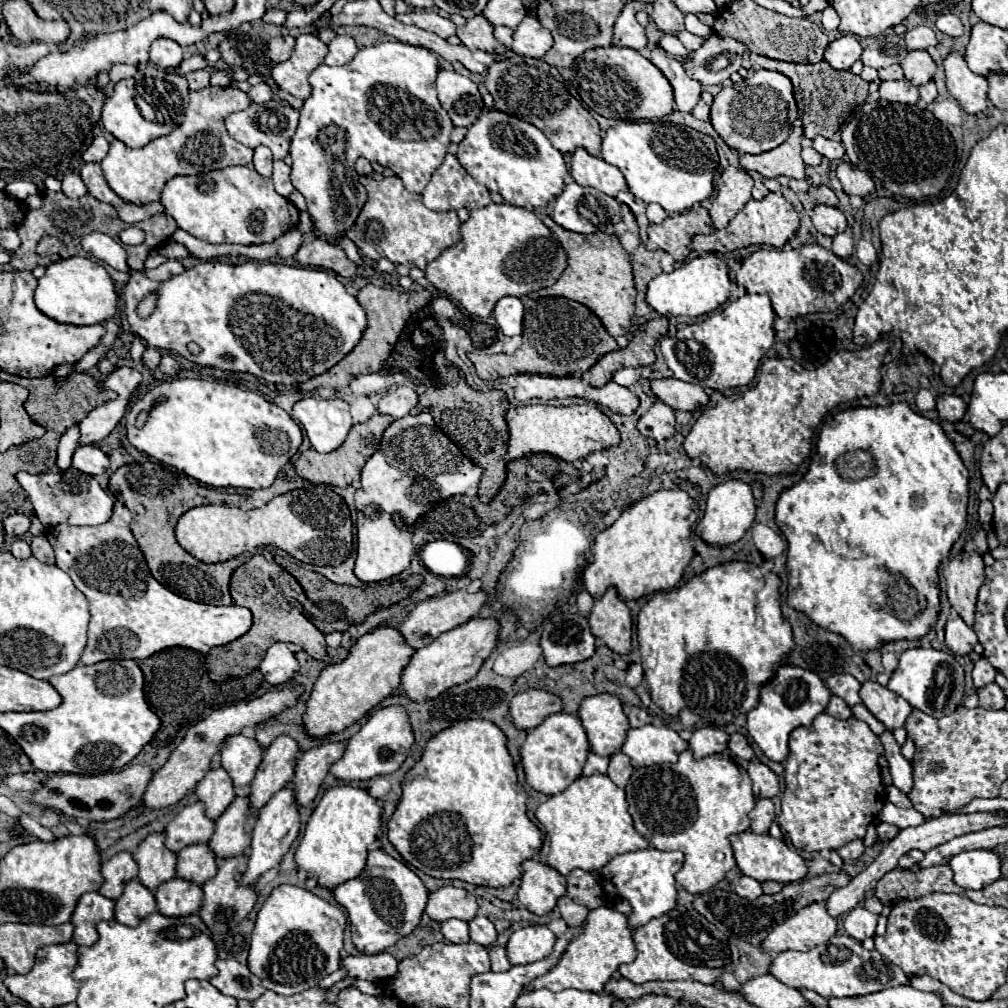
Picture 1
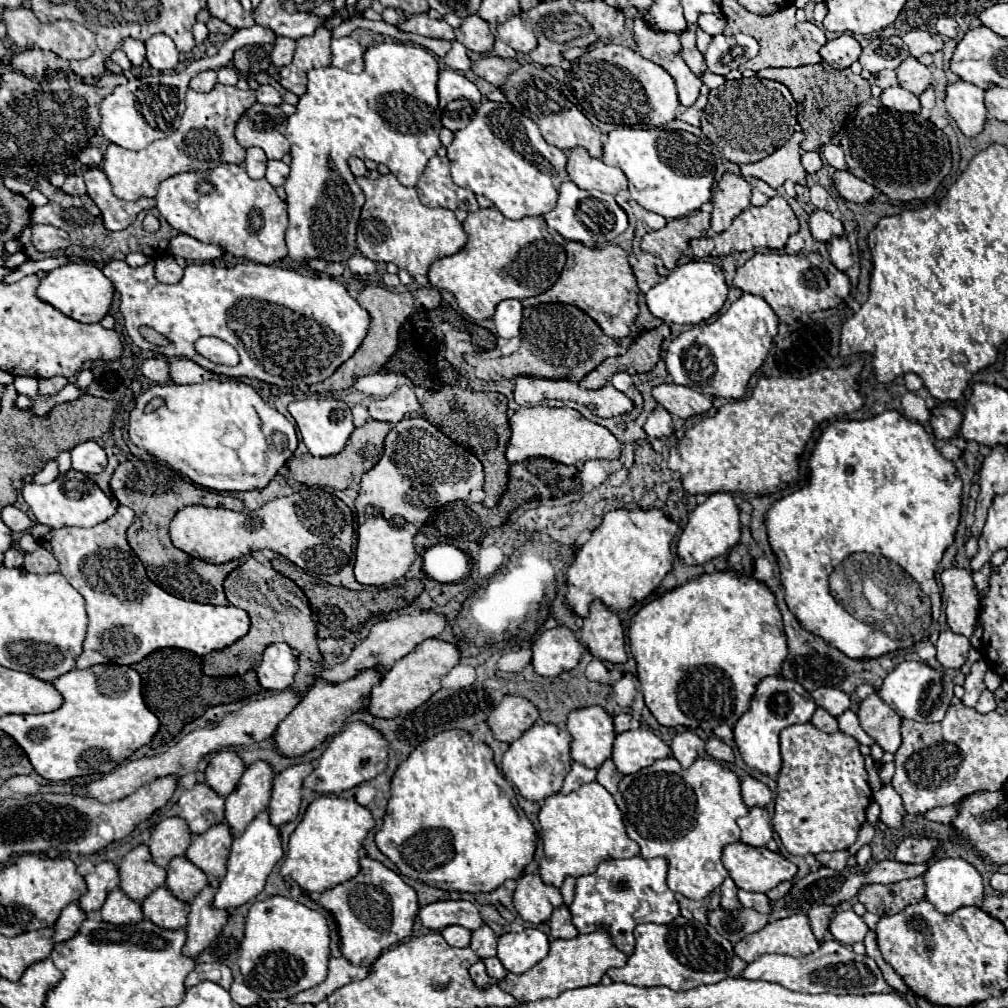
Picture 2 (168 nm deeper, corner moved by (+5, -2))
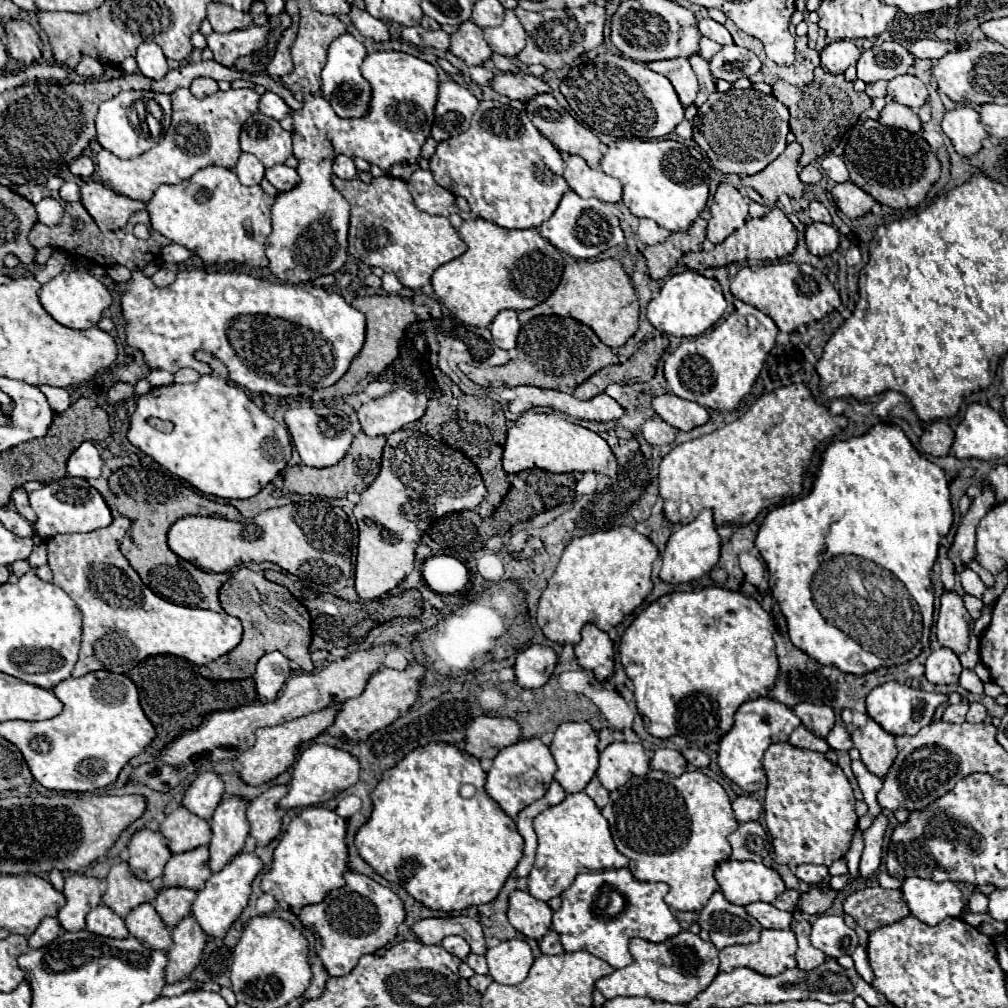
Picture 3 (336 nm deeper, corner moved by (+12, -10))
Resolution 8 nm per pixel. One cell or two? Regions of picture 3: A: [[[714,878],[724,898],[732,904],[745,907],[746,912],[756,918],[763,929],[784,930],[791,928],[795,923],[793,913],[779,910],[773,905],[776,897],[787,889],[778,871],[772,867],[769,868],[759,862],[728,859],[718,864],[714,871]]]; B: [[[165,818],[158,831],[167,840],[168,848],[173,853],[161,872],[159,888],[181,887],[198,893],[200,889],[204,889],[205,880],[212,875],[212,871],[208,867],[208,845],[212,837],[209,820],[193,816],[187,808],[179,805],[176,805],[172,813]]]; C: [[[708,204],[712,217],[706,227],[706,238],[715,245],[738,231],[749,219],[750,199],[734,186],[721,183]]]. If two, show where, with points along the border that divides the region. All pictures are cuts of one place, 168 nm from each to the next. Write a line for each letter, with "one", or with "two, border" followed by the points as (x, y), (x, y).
A: two, border (772, 903), (758, 900), (752, 901), (745, 907)
B: two, border (207, 845), (199, 845), (187, 851), (173, 853)
C: one

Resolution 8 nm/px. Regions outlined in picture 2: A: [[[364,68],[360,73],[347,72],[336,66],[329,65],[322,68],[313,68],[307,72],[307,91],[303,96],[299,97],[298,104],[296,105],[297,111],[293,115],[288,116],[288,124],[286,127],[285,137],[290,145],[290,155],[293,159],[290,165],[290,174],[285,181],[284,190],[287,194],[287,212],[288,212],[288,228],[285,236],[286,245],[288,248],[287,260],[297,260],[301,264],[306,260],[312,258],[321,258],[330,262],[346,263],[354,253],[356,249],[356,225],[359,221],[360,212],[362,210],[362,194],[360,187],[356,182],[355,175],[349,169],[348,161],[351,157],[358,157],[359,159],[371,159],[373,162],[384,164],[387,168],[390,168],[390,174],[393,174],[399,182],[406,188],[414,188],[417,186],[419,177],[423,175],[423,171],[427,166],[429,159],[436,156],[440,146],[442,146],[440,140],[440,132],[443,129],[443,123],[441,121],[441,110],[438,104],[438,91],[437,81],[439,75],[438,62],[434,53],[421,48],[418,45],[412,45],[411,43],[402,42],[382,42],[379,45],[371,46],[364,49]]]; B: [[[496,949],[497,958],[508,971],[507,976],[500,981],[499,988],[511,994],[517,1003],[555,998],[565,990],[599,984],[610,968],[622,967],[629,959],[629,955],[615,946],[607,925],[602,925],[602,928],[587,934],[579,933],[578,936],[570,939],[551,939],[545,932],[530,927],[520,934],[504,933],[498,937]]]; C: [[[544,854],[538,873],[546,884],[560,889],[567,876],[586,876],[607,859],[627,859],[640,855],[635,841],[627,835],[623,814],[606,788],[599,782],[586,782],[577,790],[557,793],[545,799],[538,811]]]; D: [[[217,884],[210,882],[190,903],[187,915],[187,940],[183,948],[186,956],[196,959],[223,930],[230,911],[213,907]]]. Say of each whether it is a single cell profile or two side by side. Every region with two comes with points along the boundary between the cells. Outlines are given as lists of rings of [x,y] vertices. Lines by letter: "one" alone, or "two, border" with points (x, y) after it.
A: one
B: two, border (551, 939), (547, 953), (528, 970), (522, 973), (508, 973)
C: one
D: one

